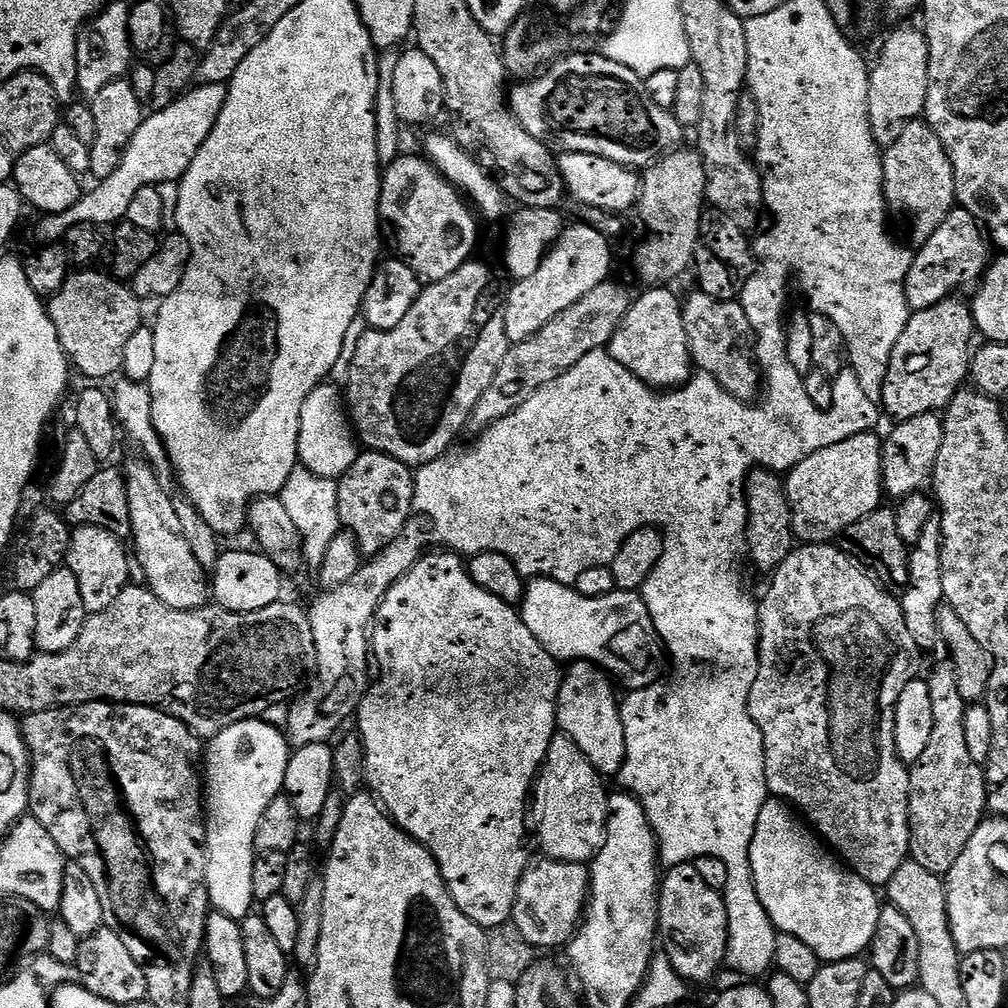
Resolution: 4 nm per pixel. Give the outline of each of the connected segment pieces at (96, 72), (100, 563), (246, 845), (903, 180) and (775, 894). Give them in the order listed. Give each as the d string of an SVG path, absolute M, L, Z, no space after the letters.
M109 3L108 7L96 13L80 30L80 37L76 43L76 65L78 78L76 87L81 97L91 98L98 94L110 82L125 79L134 64L132 43L128 37L128 9L129 5Z
M85 524L73 531L66 567L74 574L74 578L78 578L82 600L89 613L106 610L106 606L110 606L110 602L118 598L120 591L129 587L130 552L129 549L128 552L124 549L124 544L125 541L121 537L96 524Z
M257 718L254 720L243 720L229 728L223 728L217 736L211 737L206 744L206 755L202 760L202 780L206 785L206 842L204 851L208 854L206 862L206 882L208 883L208 903L213 909L226 914L231 920L243 921L244 917L253 911L254 907L254 862L258 855L256 850L256 835L258 834L258 822L262 822L262 814L266 814L266 806L274 797L281 795L286 778L286 766L290 755L289 738L283 731L280 732L272 724L267 724L267 719Z
M923 119L912 120L906 130L902 130L898 142L883 149L882 159L887 207L893 213L901 212L908 219L912 227L913 245L924 244L930 234L934 234L934 230L946 222L946 214L957 207L954 169L942 146L942 138L938 138L938 134Z
M769 798L758 814L758 826L750 842L750 866L759 900L779 933L801 938L823 963L859 957L871 945L877 932L882 907L877 889L848 868L811 830L797 809L779 799Z

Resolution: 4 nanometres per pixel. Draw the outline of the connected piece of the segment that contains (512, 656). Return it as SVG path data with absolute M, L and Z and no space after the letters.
M433 550L425 554L402 579L394 582L376 612L376 619L370 629L370 648L374 653L378 672L380 668L380 677L377 675L371 681L368 691L358 701L360 709L356 712L356 720L360 723L358 735L364 744L367 787L400 829L432 852L440 873L448 884L448 892L462 914L466 914L466 918L485 930L509 923L512 920L520 879L530 867L528 820L524 817L524 811L528 808L528 796L530 800L534 785L541 775L550 742L558 731L556 696L560 693L561 661L551 656L542 642L538 642L538 638L526 626L523 615L513 605L502 602L497 596L487 592L468 572L467 563L457 553L447 550Z

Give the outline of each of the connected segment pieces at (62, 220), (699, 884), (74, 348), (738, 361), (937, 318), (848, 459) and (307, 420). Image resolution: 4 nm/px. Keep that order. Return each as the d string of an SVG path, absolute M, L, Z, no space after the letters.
M198 84L170 106L149 113L123 152L118 169L114 170L110 178L99 181L94 190L89 193L87 191L70 209L45 215L36 232L40 239L37 241L60 242L71 229L83 226L114 226L126 220L128 208L139 190L162 183L178 182L189 169L202 143L210 136L227 97L227 84Z
M695 863L679 864L663 873L660 928L668 931L676 947L667 949L666 955L685 982L704 984L715 978L720 967L725 967L728 959L728 901L704 881Z
M80 270L69 276L66 286L51 296L46 307L71 367L75 371L77 368L88 382L100 382L96 380L123 369L126 344L145 319L145 305L127 283L92 271L96 270Z
M696 290L689 300L683 301L682 311L693 365L703 375L714 377L739 400L755 401L756 391L762 388L762 373L756 363L754 333L743 303L719 300L709 292Z
M951 296L926 310L911 313L892 350L886 374L882 408L899 422L918 414L939 413L948 407L954 394L965 385L971 373L975 324L972 309L960 296Z
M875 431L846 438L818 450L791 469L786 476L788 501L792 508L792 532L804 544L835 541L836 532L847 533L858 518L866 518L885 499L882 454L884 445Z
M335 383L320 384L306 398L298 430L298 454L299 463L323 480L336 480L354 466L358 455L358 437L350 423L345 397Z

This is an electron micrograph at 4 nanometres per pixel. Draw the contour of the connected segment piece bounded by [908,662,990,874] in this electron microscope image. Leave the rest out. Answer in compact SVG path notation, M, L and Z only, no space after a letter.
M951 662L940 664L926 676L930 690L930 702L934 706L934 734L930 734L930 743L922 750L922 758L917 760L911 769L912 793L908 803L908 814L912 818L912 842L914 858L926 870L937 874L947 874L950 866L958 862L962 850L966 850L966 842L978 830L980 821L985 819L990 795L990 785L986 779L985 769L981 761L970 754L970 746L966 744L966 726L964 710L966 702L962 694L958 694L958 674Z

